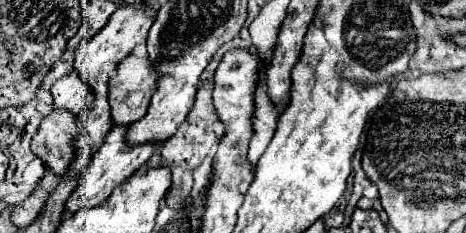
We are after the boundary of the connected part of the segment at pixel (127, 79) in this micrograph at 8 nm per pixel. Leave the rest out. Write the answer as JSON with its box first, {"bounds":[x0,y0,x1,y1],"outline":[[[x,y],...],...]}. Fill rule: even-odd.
{"bounds":[108,54,158,126],"outline":[[[130,54],[118,64],[116,74],[108,82],[108,102],[114,126],[128,126],[146,114],[152,90],[156,90],[156,80],[158,72],[150,66],[148,58],[136,58]]]}

